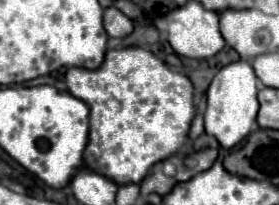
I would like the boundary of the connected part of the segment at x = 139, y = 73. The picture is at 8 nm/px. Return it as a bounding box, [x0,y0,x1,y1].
[65,47,195,185]

